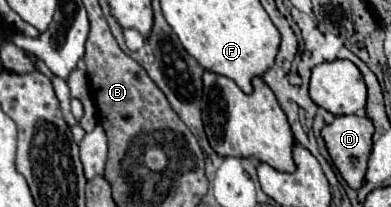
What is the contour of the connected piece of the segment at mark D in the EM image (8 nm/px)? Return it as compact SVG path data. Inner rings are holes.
M337 116L321 132L329 156L343 180L359 190L363 186L367 160L371 154L373 124L367 116Z

